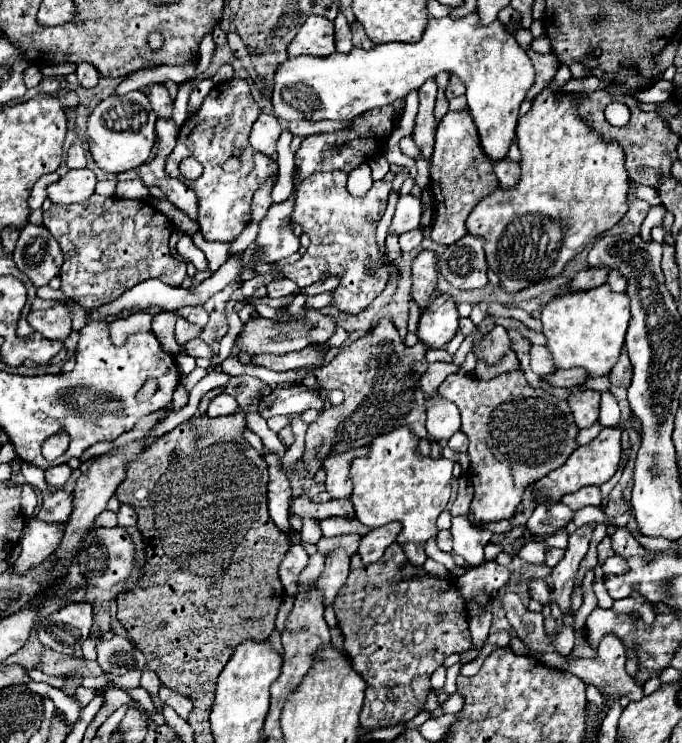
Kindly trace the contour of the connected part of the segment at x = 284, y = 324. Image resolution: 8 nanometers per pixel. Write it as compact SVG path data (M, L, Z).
M282 307L286 311L286 317L290 321L274 321L274 319L250 319L246 325L244 325L244 331L240 333L240 343L242 343L242 353L252 353L252 355L258 355L258 353L276 353L276 355L282 355L282 353L290 353L290 351L300 351L304 347L310 345L310 341L318 341L318 343L326 343L330 339L330 335L334 333L334 321L330 317L324 317L320 311L316 309L306 309L306 317L308 321L306 323L300 323L296 321L296 317L288 315L288 309Z

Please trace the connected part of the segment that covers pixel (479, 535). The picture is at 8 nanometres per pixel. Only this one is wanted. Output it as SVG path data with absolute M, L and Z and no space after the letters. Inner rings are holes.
M452 517L454 553L462 555L472 567L484 563L484 547L490 543L492 533L472 525L468 517Z

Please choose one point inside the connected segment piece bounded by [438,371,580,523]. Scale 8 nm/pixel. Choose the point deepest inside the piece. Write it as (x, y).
(517, 433)

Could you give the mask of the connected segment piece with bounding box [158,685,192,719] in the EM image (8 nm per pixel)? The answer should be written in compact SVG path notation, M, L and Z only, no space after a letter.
M164 685L160 687L158 695L160 695L160 699L162 699L166 705L170 705L180 717L188 719L190 711L192 711L192 701L188 701L184 695L180 695L180 693L176 693L176 691L170 691L170 689L164 687Z

